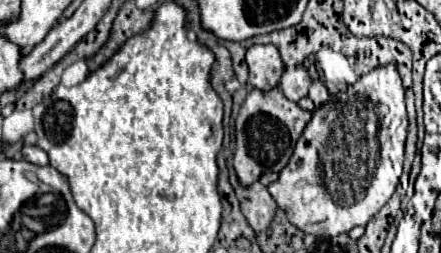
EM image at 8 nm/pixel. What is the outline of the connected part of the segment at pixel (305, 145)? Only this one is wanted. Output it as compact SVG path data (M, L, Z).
M389 63L389 65L383 65L383 67L375 67L373 71L361 75L355 85L347 87L347 91L341 91L337 95L333 95L325 105L317 107L313 111L313 117L311 121L307 123L305 131L301 133L297 145L295 145L295 151L289 159L289 163L283 167L283 171L279 173L279 179L273 181L269 185L269 193L271 197L275 199L275 203L287 213L287 219L297 227L301 229L303 233L311 233L311 235L341 235L341 233L349 233L353 227L357 225L367 225L369 219L391 199L391 195L395 193L397 185L399 185L399 177L403 173L403 151L405 151L405 135L407 135L407 111L405 111L405 87L401 85L401 77L399 77L399 71L397 71L397 65L395 63Z

